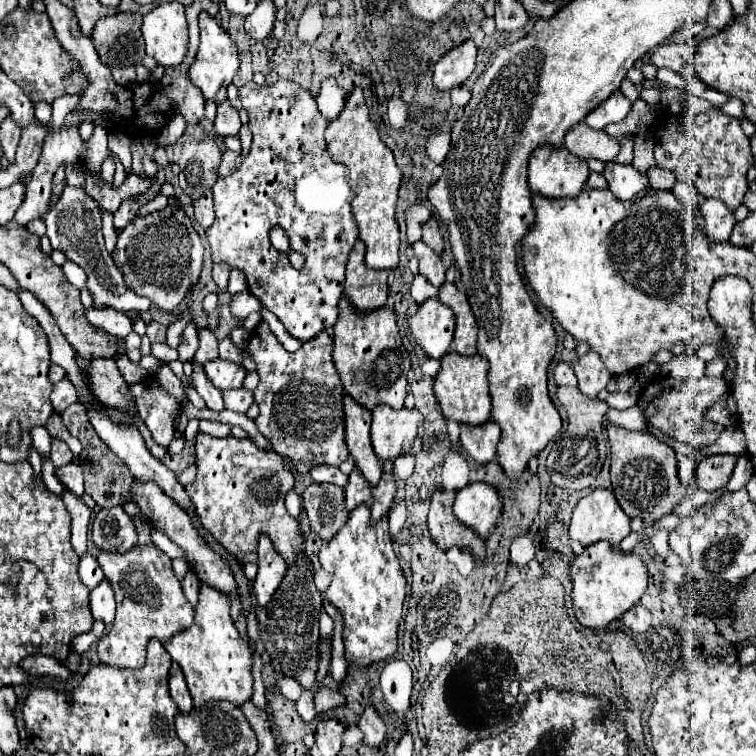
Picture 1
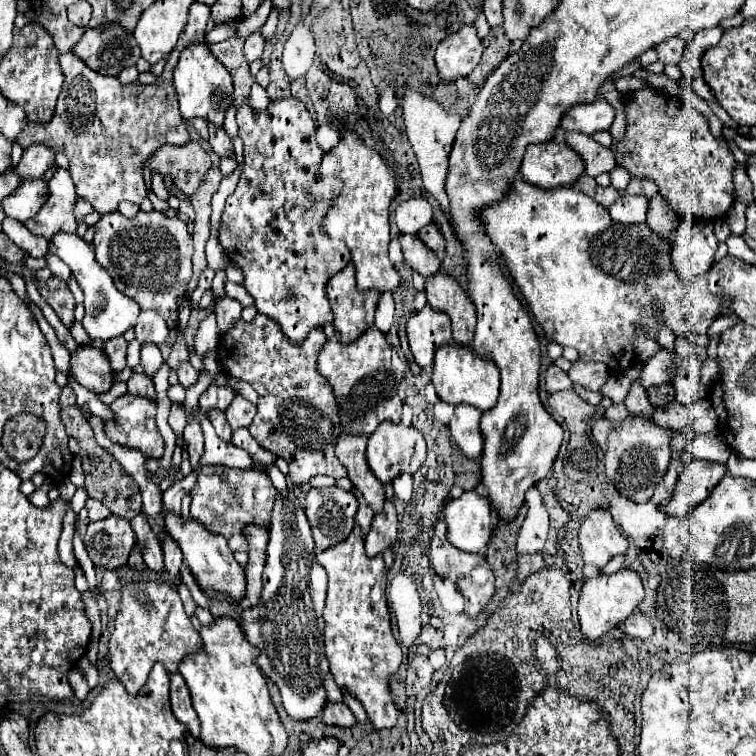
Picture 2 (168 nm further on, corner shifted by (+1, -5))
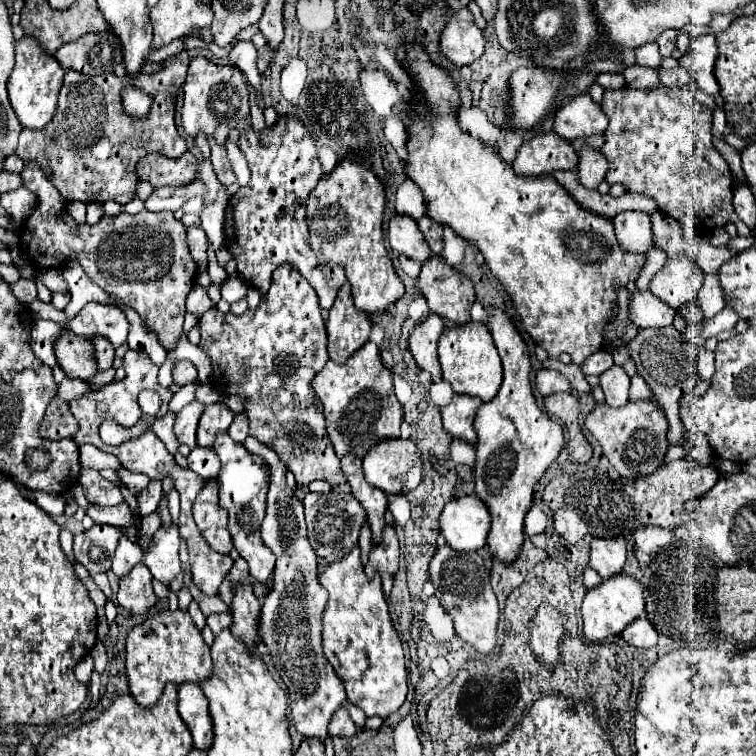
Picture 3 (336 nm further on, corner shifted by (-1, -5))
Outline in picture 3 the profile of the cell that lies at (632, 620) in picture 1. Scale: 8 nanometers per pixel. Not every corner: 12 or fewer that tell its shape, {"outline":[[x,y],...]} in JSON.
{"outline":[[645,617],[627,625],[621,637],[639,649],[657,645],[657,631]]}

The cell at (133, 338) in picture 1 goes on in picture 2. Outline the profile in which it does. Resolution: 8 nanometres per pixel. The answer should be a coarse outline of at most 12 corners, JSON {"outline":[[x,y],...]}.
{"outline":[[125,337],[109,339],[105,353],[115,371],[125,369]]}

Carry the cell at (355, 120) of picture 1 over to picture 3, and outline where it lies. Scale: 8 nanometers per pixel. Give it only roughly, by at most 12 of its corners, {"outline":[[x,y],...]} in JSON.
{"outline":[[341,161],[305,199],[311,249],[343,265],[353,303],[405,293],[383,243],[385,195]]}

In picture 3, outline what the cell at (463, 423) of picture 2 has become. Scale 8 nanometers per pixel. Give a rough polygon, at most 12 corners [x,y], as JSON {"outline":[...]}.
{"outline":[[453,395],[441,407],[447,433],[477,443],[475,413],[483,401]]}

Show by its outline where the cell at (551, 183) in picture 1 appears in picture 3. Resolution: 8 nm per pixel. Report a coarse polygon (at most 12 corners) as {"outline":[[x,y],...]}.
{"outline":[[555,131],[537,133],[511,163],[519,175],[573,171],[577,153]]}

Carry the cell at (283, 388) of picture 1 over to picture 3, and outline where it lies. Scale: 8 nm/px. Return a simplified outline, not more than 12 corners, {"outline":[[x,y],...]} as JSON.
{"outline":[[285,263],[257,309],[199,319],[211,387],[299,485],[343,485],[311,379],[317,295]]}

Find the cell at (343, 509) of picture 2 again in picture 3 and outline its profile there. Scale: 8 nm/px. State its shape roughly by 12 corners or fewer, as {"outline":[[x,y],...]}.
{"outline":[[351,493],[303,497],[319,565],[343,559],[365,523]]}

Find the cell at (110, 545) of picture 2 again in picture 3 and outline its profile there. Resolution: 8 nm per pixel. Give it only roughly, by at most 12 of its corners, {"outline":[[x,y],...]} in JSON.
{"outline":[[93,525],[73,551],[89,575],[109,571],[123,531]]}

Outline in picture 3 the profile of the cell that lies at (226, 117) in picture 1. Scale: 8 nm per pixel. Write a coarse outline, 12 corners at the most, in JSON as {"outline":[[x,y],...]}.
{"outline":[[213,139],[211,165],[219,183],[229,187],[235,173],[227,161],[227,151]]}

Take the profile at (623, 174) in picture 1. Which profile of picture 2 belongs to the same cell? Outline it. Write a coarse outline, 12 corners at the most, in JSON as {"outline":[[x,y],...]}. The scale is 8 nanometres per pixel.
{"outline":[[623,193],[609,207],[615,221],[643,223],[643,195]]}

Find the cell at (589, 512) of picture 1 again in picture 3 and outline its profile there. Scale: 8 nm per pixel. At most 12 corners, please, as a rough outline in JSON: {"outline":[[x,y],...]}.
{"outline":[[593,539],[589,565],[609,579],[623,571],[625,539]]}

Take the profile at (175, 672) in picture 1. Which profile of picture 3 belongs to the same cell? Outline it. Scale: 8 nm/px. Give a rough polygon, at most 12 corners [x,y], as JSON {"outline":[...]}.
{"outline":[[199,685],[179,687],[179,715],[195,747],[213,743],[207,697]]}

